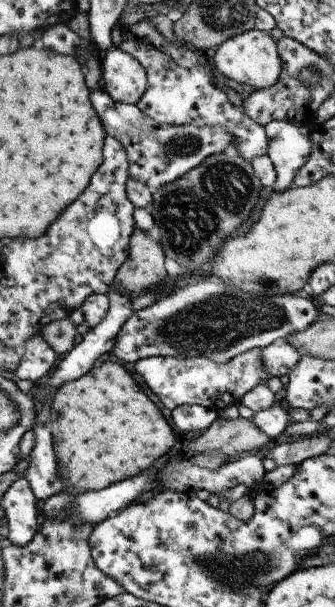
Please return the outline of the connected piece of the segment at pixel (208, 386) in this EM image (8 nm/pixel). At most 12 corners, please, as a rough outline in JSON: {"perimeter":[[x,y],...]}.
{"perimeter":[[263,349],[225,364],[149,357],[134,364],[169,410],[241,405],[272,377]]}

